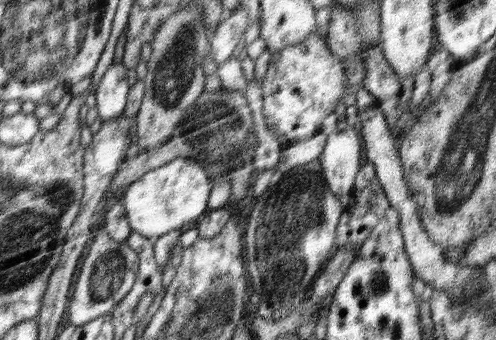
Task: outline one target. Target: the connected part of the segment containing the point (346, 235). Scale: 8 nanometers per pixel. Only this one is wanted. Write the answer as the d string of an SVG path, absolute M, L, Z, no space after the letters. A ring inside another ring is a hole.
M367 163L356 174L352 191L347 198L346 211L344 211L336 230L337 244L341 248L352 246L358 253L362 242L373 233L374 226L390 209L385 191L376 177L374 165Z

